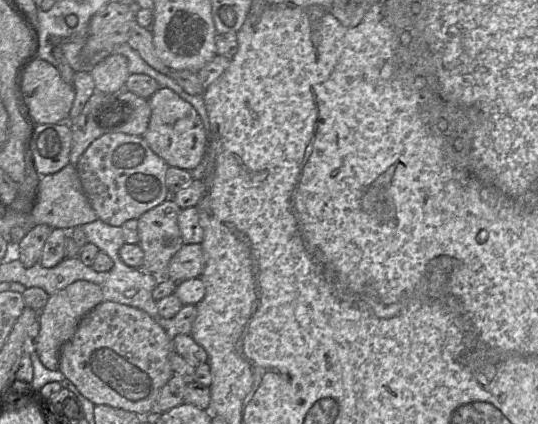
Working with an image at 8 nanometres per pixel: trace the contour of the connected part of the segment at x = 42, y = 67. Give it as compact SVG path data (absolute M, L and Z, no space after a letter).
M37 56L28 65L23 79L23 102L37 124L67 122L75 97L73 85L66 83L55 66Z

